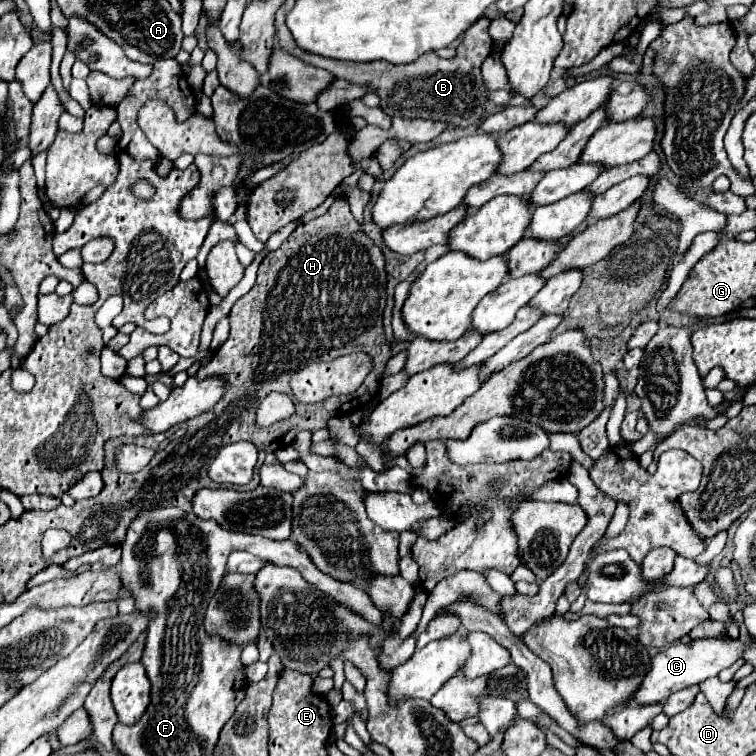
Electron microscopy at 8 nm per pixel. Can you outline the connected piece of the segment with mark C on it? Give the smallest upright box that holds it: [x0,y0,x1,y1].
[628,638,744,706]

